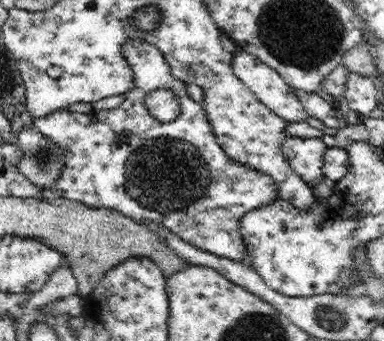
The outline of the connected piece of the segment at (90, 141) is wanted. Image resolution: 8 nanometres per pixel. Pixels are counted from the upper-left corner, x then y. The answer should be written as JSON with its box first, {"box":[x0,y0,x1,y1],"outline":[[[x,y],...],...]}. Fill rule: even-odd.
{"box":[31,38,280,261],"outline":[[[138,38],[129,39],[124,42],[122,53],[129,64],[131,76],[134,77],[134,89],[124,94],[118,107],[92,110],[90,113],[62,108],[44,117],[31,117],[33,125],[43,136],[66,150],[62,176],[50,189],[49,195],[80,201],[93,208],[113,209],[131,217],[138,224],[156,223],[198,249],[215,256],[244,261],[247,249],[240,234],[240,220],[252,209],[260,209],[262,205],[270,205],[280,199],[274,179],[234,162],[234,159],[224,153],[214,137],[206,110],[201,103],[190,97],[186,89],[187,83],[171,74],[164,54],[155,45]],[[166,87],[179,97],[181,108],[178,117],[162,123],[148,112],[144,99],[146,93]]]}

